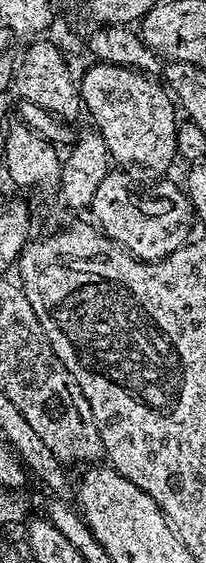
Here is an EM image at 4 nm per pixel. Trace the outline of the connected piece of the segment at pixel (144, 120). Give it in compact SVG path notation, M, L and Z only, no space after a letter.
M102 62L92 65L78 81L77 91L86 115L91 115L94 127L103 137L108 157L119 166L136 164L151 172L165 171L177 156L177 108L168 89L162 83L154 84L150 75L130 68Z

